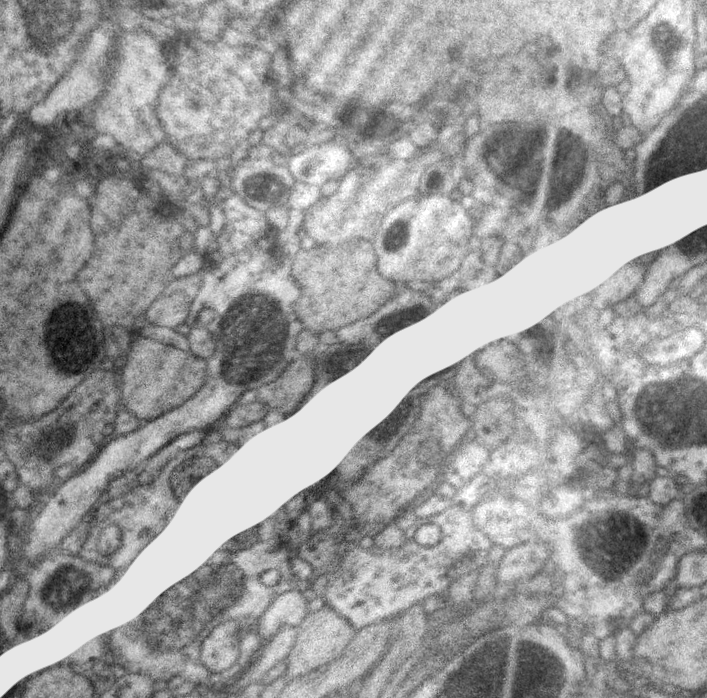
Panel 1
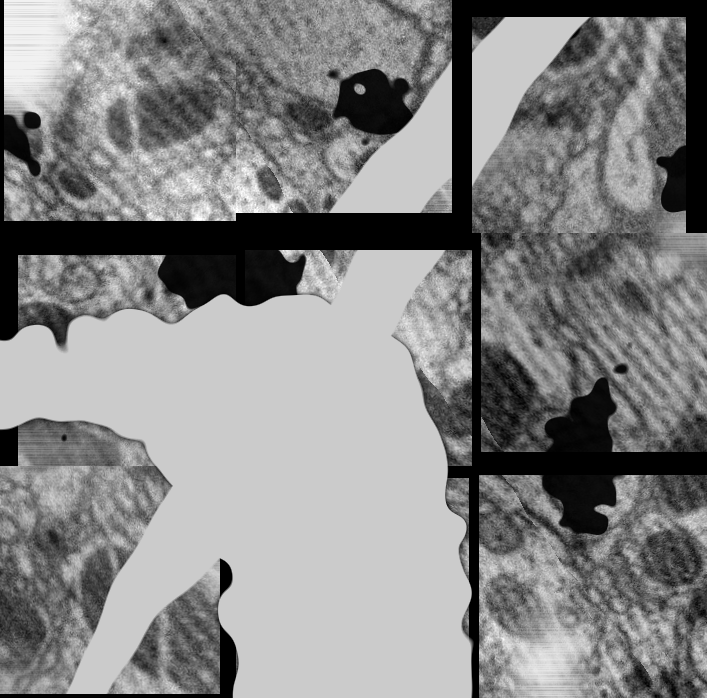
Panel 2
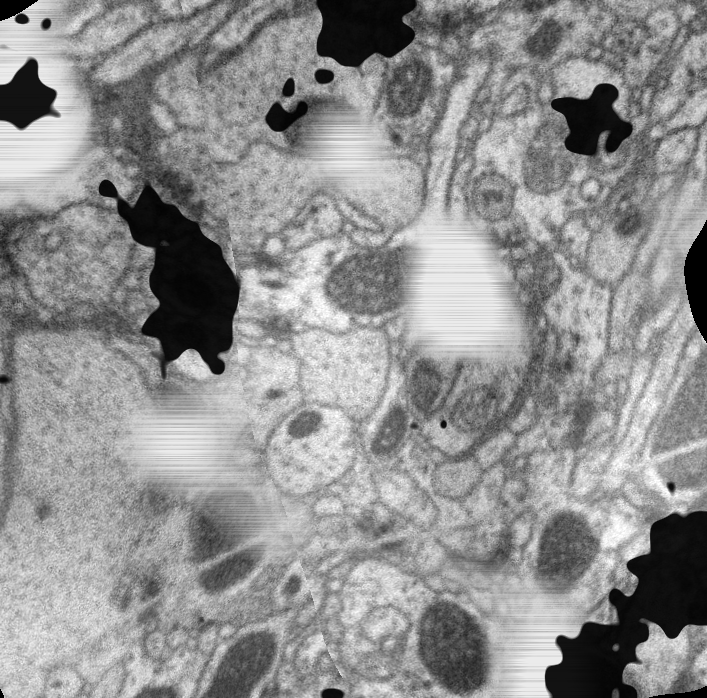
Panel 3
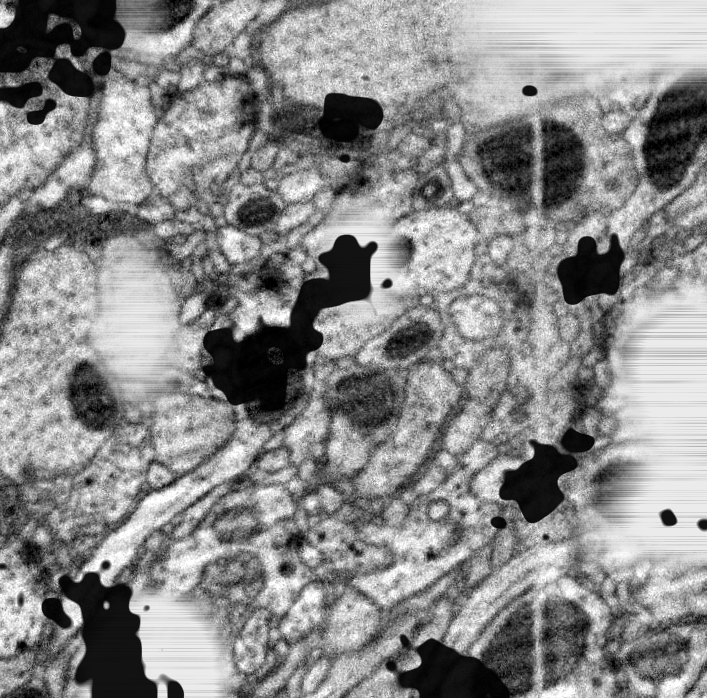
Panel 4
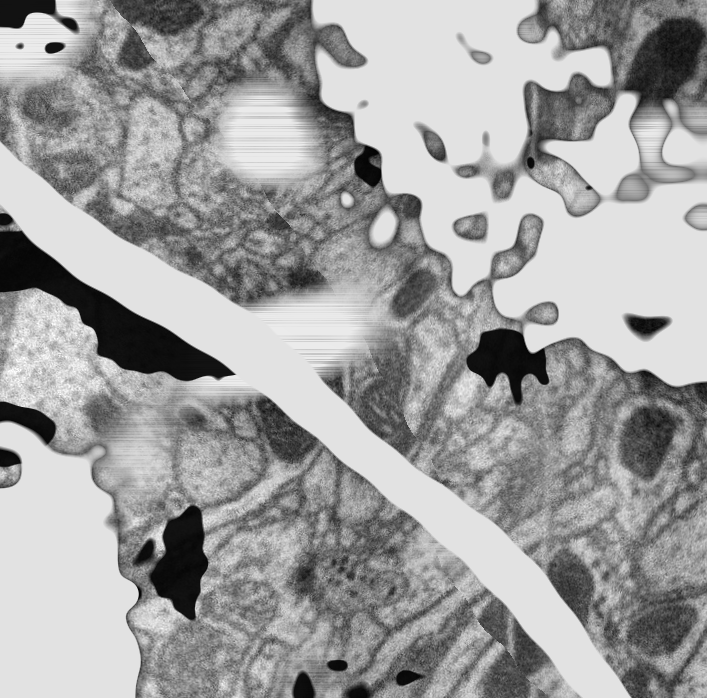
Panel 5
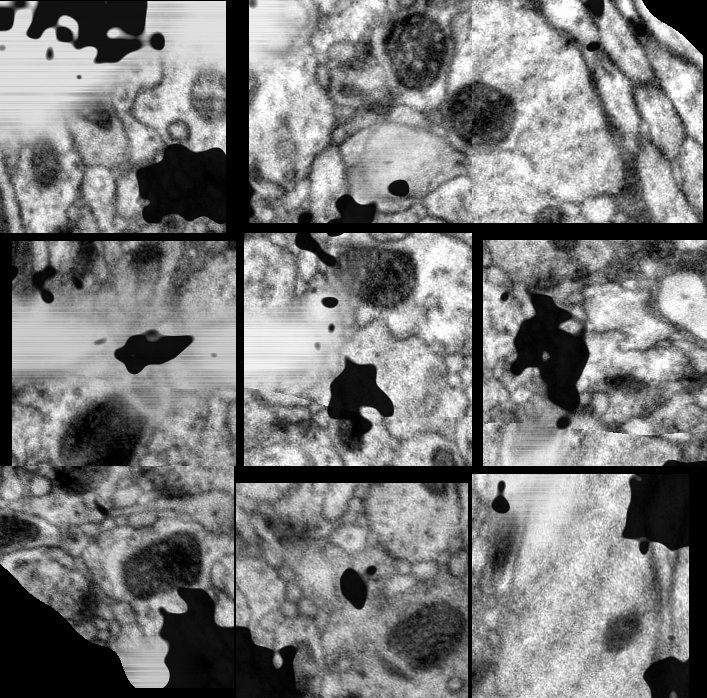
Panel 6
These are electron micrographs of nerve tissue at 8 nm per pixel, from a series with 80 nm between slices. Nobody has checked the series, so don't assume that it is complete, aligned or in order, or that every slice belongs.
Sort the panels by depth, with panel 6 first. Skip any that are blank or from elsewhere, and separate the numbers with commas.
6, 2, 3, 1, 4, 5

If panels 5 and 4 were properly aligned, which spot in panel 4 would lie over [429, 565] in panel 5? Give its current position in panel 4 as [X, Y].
[428, 537]

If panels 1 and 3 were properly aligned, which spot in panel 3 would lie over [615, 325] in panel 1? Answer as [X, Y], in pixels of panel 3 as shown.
[353, 594]

